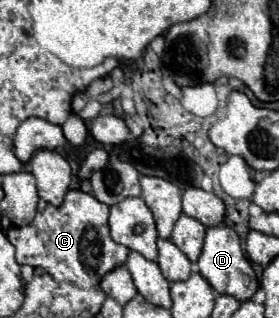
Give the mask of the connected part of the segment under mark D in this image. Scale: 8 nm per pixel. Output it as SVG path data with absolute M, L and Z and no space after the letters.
M216 224L216 226L206 228L206 238L204 238L202 254L198 258L198 268L200 268L200 274L220 294L230 294L238 300L246 300L246 298L252 298L254 292L258 290L257 276L250 258L242 250L240 236L236 234L234 228L230 228L226 224Z

